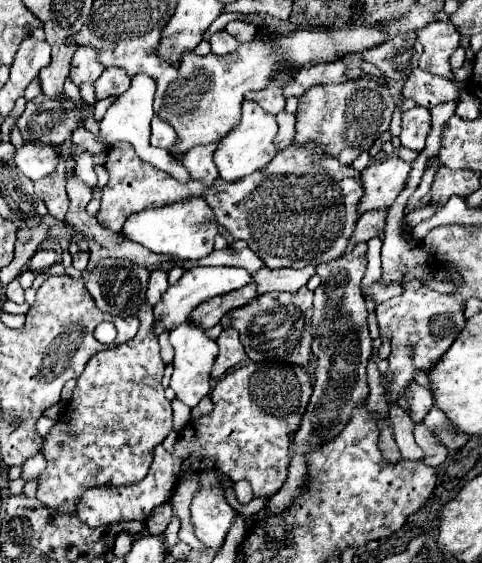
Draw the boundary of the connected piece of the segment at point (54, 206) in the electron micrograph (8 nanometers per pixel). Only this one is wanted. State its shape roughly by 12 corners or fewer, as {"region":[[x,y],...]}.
{"region":[[67,158],[55,172],[35,182],[49,214],[63,220],[69,208],[65,192]]}

